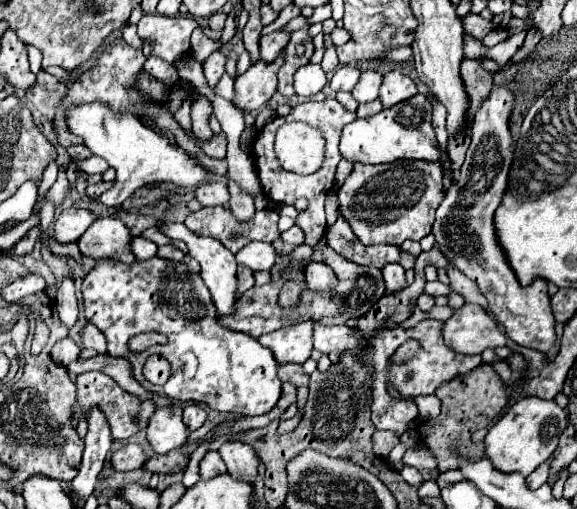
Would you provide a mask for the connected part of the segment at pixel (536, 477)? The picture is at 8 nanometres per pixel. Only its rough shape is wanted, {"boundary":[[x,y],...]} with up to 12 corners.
{"boundary":[[551,455],[539,469],[527,477],[527,487],[539,489],[547,483]]}

